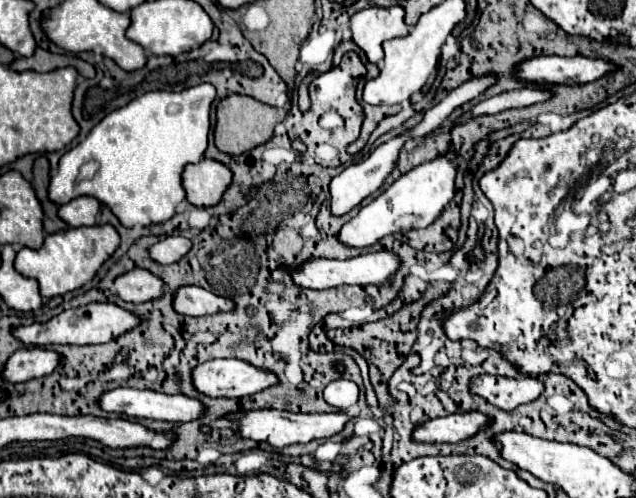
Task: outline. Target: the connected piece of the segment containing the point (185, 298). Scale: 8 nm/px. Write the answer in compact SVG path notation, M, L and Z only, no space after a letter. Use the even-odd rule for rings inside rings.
M181 287L175 293L173 307L177 313L197 317L197 315L215 315L221 311L233 311L235 303L229 297L215 295L201 287Z

